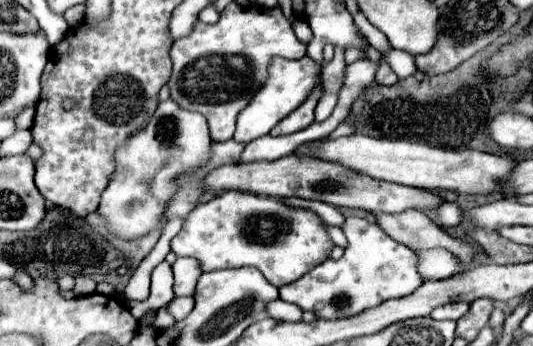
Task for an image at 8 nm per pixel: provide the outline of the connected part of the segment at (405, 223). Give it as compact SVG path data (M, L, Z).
M408 209L402 213L372 213L380 229L384 229L392 239L408 245L410 249L432 249L432 247L444 247L452 251L464 265L470 265L472 261L472 245L452 239L446 231L430 223L422 211Z

